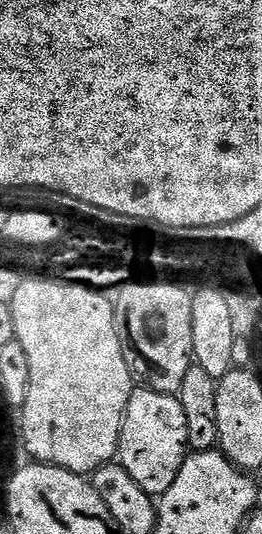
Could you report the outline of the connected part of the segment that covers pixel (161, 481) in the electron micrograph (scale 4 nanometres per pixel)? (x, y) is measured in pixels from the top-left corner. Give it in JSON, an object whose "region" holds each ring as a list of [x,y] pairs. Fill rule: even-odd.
{"region":[[[139,387],[132,392],[123,416],[117,461],[129,471],[141,491],[158,499],[173,487],[173,479],[177,479],[177,471],[181,471],[183,461],[189,455],[188,439],[185,411],[181,411],[178,396]]]}

